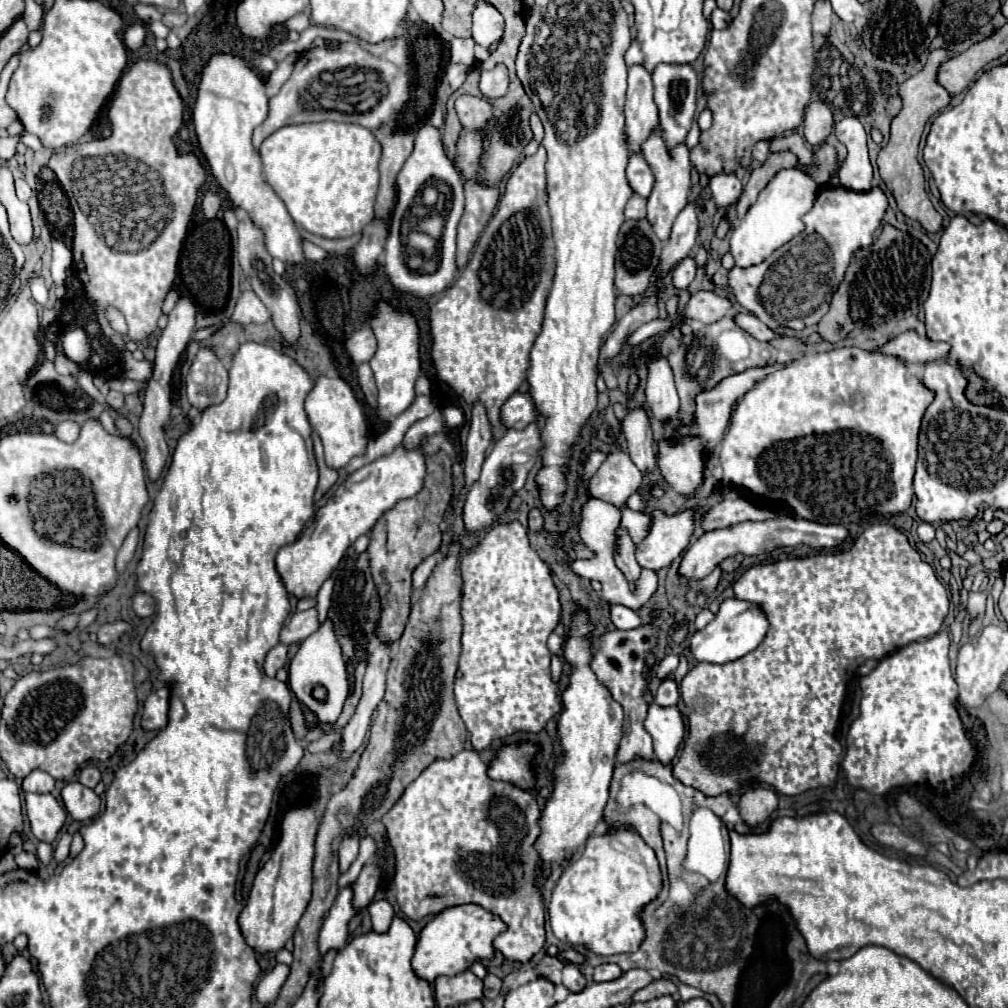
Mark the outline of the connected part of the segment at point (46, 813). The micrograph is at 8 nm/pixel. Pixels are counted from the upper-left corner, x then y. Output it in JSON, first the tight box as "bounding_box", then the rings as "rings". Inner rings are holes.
{"bounding_box":[25,793,65,843],"rings":[[[25,793],[25,809],[31,831],[39,841],[53,843],[65,823],[65,809],[51,793]]]}

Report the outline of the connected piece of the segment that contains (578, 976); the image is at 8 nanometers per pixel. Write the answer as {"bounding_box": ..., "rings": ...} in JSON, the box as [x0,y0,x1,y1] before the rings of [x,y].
{"bounding_box":[563,963,587,991],"rings":[[[565,963],[565,969],[563,969],[563,983],[569,991],[581,991],[585,985],[587,985],[587,979],[585,975],[581,973],[581,969],[573,963]]]}

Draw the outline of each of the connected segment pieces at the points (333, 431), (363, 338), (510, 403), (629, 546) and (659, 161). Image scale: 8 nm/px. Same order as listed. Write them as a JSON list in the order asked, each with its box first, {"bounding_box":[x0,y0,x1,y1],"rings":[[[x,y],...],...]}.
[{"bounding_box":[305,373,367,469],"rings":[[[323,373],[317,375],[317,379],[313,381],[313,389],[309,391],[309,395],[305,399],[305,413],[321,437],[321,443],[325,447],[325,461],[329,467],[341,469],[353,457],[365,455],[367,429],[365,429],[363,409],[345,379],[341,379],[341,377],[331,379]]]},{"bounding_box":[345,327,377,365],"rings":[[[369,327],[357,329],[357,331],[345,341],[347,357],[349,357],[355,365],[367,363],[367,361],[375,355],[375,349],[377,349],[377,341],[375,341],[375,335],[373,335],[373,331],[371,331]]]},{"bounding_box":[501,391,537,429],"rings":[[[529,391],[513,393],[501,411],[503,425],[515,427],[515,429],[523,429],[535,417],[537,417],[537,407],[535,407],[535,401],[533,401]]]},{"bounding_box":[615,529,641,589],"rings":[[[617,529],[617,545],[615,545],[615,563],[623,571],[623,575],[629,581],[629,587],[635,589],[635,583],[639,579],[641,567],[635,561],[635,547],[631,539],[625,535],[623,529]]]},{"bounding_box":[641,127,691,241],"rings":[[[659,127],[651,131],[651,135],[641,143],[641,153],[645,161],[649,163],[653,175],[655,175],[655,185],[647,201],[647,219],[655,227],[655,233],[659,235],[661,241],[667,241],[671,235],[671,225],[679,211],[687,205],[689,201],[689,189],[691,189],[691,159],[689,159],[689,149],[685,145],[675,145],[667,147],[663,133]]]}]

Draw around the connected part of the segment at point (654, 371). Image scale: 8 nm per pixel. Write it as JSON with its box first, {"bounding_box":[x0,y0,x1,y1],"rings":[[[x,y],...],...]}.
{"bounding_box":[645,353,679,421],"rings":[[[667,353],[647,357],[647,385],[645,395],[653,415],[661,421],[673,421],[679,417],[679,397],[673,383],[673,371],[667,361]]]}

